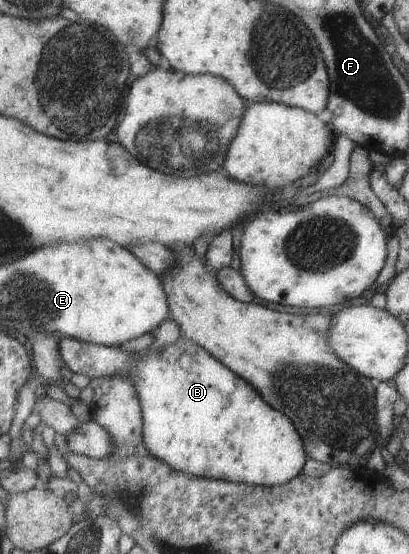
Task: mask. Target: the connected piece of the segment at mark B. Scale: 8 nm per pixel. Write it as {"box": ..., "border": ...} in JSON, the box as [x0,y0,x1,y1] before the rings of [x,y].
{"box":[58,337,308,487],"border":[[[59,337],[58,342],[60,356],[73,373],[77,372],[78,374],[86,375],[91,379],[112,375],[126,375],[129,379],[133,380],[136,387],[137,398],[142,407],[143,442],[145,447],[151,452],[152,457],[156,457],[158,460],[169,464],[172,470],[203,479],[218,479],[229,483],[248,483],[249,485],[262,485],[265,487],[273,487],[274,485],[278,486],[287,483],[289,480],[296,478],[303,472],[308,456],[305,451],[305,444],[296,428],[294,428],[292,420],[285,414],[282,414],[282,412],[278,412],[278,410],[272,408],[272,406],[268,406],[268,404],[262,400],[262,396],[258,394],[258,391],[255,388],[252,388],[250,383],[247,383],[241,376],[236,376],[230,368],[224,366],[220,360],[214,358],[214,356],[212,356],[205,348],[202,348],[193,340],[181,338],[179,341],[167,345],[160,351],[146,350],[146,355],[142,355],[141,352],[122,352],[120,347],[109,347],[84,341],[80,342],[79,340],[70,337]]]}

